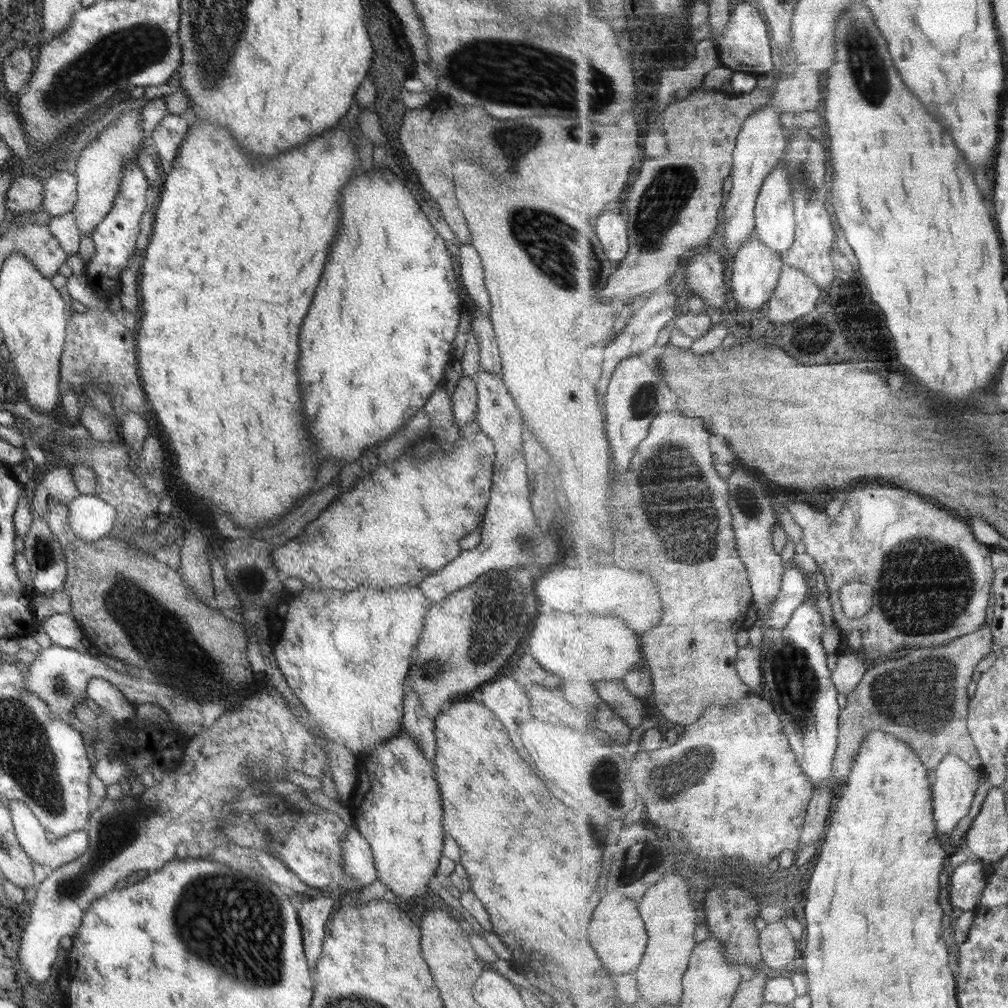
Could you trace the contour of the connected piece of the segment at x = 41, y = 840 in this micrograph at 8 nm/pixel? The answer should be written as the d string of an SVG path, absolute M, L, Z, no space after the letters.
M18 800L9 801L8 811L10 812L17 843L19 843L21 850L23 850L33 862L34 867L39 873L43 870L56 869L58 866L75 860L78 856L81 856L81 853L85 852L87 846L89 846L88 836L86 831L83 830L83 826L81 826L79 830L73 830L73 832L61 836L61 838L57 838L57 836L53 834L55 838L50 842L44 832L44 829L47 830L47 828L43 828L43 826L38 823L38 820L30 813L30 810L23 802L19 802Z

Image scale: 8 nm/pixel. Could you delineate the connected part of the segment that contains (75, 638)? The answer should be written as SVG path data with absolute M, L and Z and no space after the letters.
M51 614L38 626L52 645L66 649L78 649L83 632L71 614Z

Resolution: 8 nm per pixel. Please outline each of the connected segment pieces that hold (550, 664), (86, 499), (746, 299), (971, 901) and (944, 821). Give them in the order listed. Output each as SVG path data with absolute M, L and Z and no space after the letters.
M537 614L533 630L527 640L531 656L548 673L569 681L614 681L629 674L629 668L644 660L641 656L639 636L621 618L601 616L575 616L575 614Z
M76 495L68 502L71 530L85 542L101 539L113 530L114 508L95 495Z
M754 235L737 252L732 265L732 296L739 304L741 310L749 312L764 312L767 302L774 295L785 257L781 253L769 248L761 239Z
M967 860L950 873L949 885L950 902L963 911L973 911L988 886L987 866L981 860Z
M948 754L936 768L932 783L934 817L937 830L951 835L957 825L969 814L977 789L980 787L981 773L965 762L958 754Z

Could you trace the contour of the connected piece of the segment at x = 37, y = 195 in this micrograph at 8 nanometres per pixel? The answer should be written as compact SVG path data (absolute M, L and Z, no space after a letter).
M25 175L12 178L9 190L7 190L5 194L5 206L7 206L7 210L15 214L33 213L41 210L43 192L42 183L43 180L35 180L32 175L30 178Z

